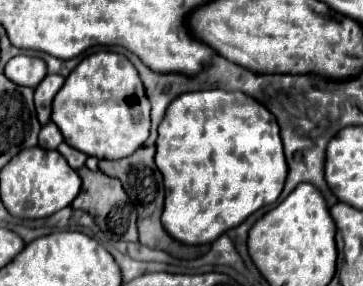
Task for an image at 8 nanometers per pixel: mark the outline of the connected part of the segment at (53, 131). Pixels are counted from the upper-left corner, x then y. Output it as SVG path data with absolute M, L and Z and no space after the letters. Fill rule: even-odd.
M49 122L41 128L41 134L39 134L39 146L41 148L55 150L61 142L63 142L63 134L59 132L59 128L53 122Z

